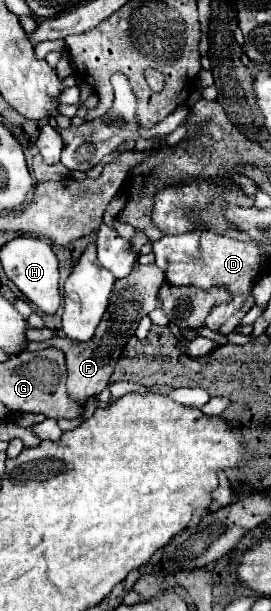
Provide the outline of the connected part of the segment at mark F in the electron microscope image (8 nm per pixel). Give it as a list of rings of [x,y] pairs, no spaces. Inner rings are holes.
[[[138,265],[132,269],[130,275],[124,279],[114,281],[114,289],[110,293],[110,305],[96,327],[96,333],[92,341],[70,341],[70,339],[54,337],[46,342],[28,342],[26,351],[39,351],[47,347],[60,347],[66,353],[66,365],[68,365],[68,393],[74,399],[84,399],[102,393],[102,389],[108,385],[110,375],[116,367],[116,361],[122,355],[122,349],[126,347],[128,339],[134,335],[138,329],[138,323],[144,315],[148,315],[152,309],[158,307],[158,289],[166,281],[164,271],[158,265]]]

